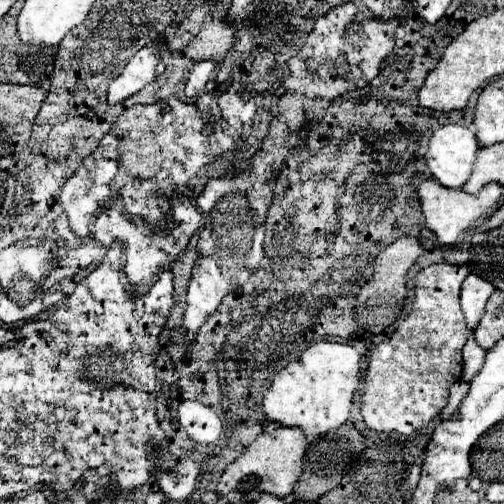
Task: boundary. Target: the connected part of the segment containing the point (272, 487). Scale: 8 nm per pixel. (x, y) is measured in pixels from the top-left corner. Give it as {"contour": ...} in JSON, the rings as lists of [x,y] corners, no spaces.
{"contour":[[[276,427],[272,433],[262,433],[234,463],[230,463],[218,483],[218,493],[230,503],[254,501],[260,493],[288,497],[294,491],[304,467],[304,451],[308,447],[306,433],[298,427]]]}

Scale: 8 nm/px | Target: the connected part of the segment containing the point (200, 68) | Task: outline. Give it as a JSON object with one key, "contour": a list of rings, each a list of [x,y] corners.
{"contour":[[[204,60],[200,63],[196,63],[194,71],[190,73],[188,81],[186,81],[186,87],[184,87],[184,93],[186,97],[200,97],[206,89],[206,83],[212,75],[212,71],[215,71],[217,67],[216,61]]]}

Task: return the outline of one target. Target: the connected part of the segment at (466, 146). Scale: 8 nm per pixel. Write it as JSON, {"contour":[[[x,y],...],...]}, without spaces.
{"contour":[[[442,125],[432,133],[426,163],[436,181],[444,187],[460,189],[474,167],[478,149],[478,139],[470,127]]]}

